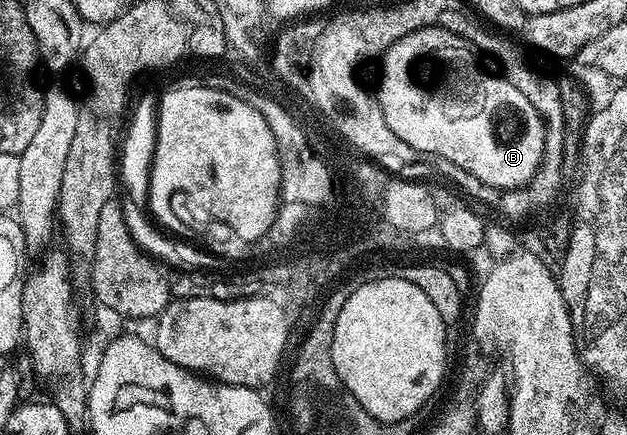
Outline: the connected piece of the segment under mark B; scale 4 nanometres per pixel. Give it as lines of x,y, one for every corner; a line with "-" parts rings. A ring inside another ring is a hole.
428,24
422,26
419,30
414,30
408,34
403,34
395,40
395,43
388,48
382,56
381,65
383,65
383,79
379,82
379,90
377,86
377,97
381,108
385,112
385,120
389,124
389,128
393,128
393,132
397,132
397,136
401,136
401,140
405,140
405,144
409,144
415,150
419,150
424,156
434,156
444,158
445,160
453,160
453,164
457,164
457,168
464,175
472,174
479,182
484,182
484,187
493,190
502,190
504,192
514,191
516,188
522,188
534,179
539,166
542,164
543,153
545,152
545,128
541,116
537,112
537,108
533,108
533,104
529,104
529,100
522,95
509,82
509,80
499,72
490,74
485,67
479,63
480,55
469,41
453,32
443,30
438,24

